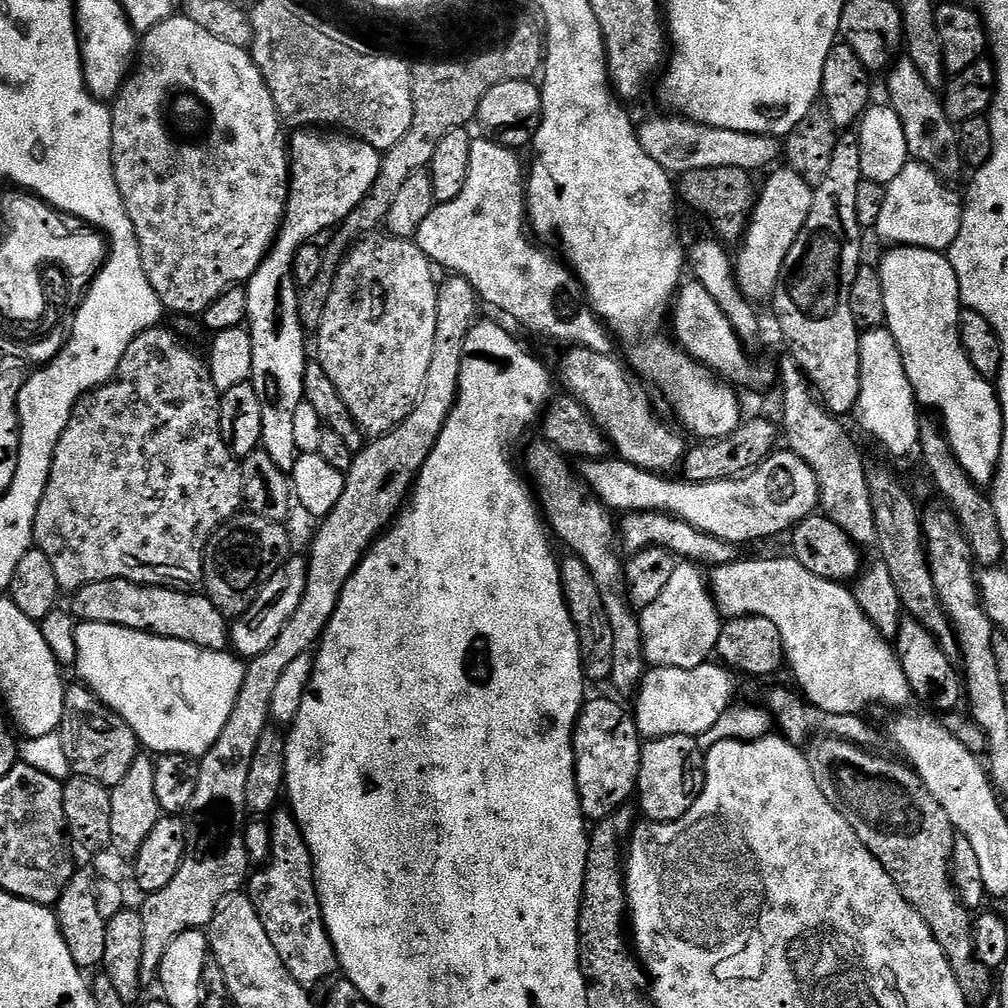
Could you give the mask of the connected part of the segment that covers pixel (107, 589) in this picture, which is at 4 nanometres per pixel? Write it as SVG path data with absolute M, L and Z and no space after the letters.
M107 580L82 586L71 597L70 611L80 622L106 622L110 626L126 626L130 630L150 632L154 636L178 642L190 642L199 648L223 652L230 644L230 620L223 616L207 595L196 592L179 592L173 588L155 588L149 584L135 584L129 580Z

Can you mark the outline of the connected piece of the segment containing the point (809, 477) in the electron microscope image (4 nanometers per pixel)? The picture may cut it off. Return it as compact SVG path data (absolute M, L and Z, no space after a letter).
M791 450L773 452L753 472L745 472L742 476L735 476L733 480L701 484L683 478L672 480L676 478L669 478L658 472L647 472L619 458L583 461L582 479L592 487L592 493L612 509L613 513L665 512L668 516L676 516L682 522L694 526L694 530L702 530L702 534L710 534L727 544L737 546L752 544L755 540L768 540L771 536L782 535L783 532L784 535L791 533L797 524L801 524L807 516L817 511L820 503L820 487L814 470L810 470L807 462L798 458L798 454Z

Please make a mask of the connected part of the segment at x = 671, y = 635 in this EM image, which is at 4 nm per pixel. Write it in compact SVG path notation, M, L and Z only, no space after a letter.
M695 562L677 563L666 590L639 613L644 659L658 668L693 668L709 663L716 651L722 613L712 598L706 572Z

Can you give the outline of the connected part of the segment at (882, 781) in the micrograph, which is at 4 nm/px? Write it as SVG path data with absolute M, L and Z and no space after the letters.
M821 734L808 741L806 755L810 774L814 774L814 782L818 782L818 790L826 794L826 802L850 822L850 830L858 834L862 846L882 862L886 874L894 878L894 886L918 910L922 922L930 926L930 934L942 946L950 966L954 970L954 978L958 978L958 986L969 997L976 996L979 992L989 991L994 976L987 968L983 968L976 960L974 954L974 938L972 937L972 925L974 923L973 913L964 909L960 901L961 893L954 887L950 861L954 854L954 842L957 838L957 830L946 818L946 810L938 806L938 798L926 790L922 778L907 763L899 759L887 760L884 756L875 756L875 751L862 748L859 744L851 744L848 740L840 740L831 734Z

